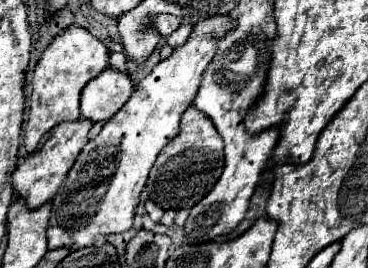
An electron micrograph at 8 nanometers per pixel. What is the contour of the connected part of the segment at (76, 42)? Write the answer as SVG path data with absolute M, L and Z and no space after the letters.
M76 24L68 26L64 34L52 40L34 70L30 112L24 128L24 146L28 152L34 152L42 136L56 124L80 118L80 92L92 78L96 78L104 68L108 68L108 56L108 48L86 28L80 28Z

